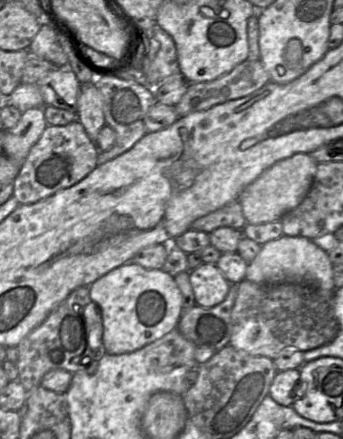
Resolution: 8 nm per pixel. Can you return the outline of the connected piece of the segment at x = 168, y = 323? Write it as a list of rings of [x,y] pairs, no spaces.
[[[134,262],[125,263],[109,271],[108,273],[101,276],[97,280],[95,280],[89,286],[89,296],[90,296],[91,301],[94,302],[98,306],[101,312],[103,345],[104,345],[105,352],[110,355],[119,355],[119,354],[133,352],[161,338],[162,336],[170,332],[171,330],[176,329],[177,323],[183,313],[182,294],[177,284],[175,283],[174,278],[167,272],[163,271],[162,269],[147,269]]]

